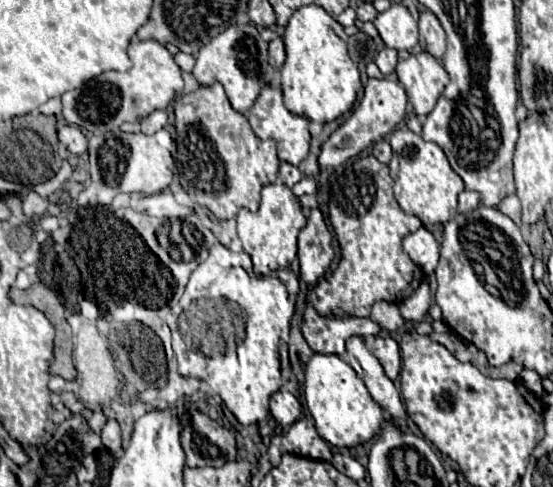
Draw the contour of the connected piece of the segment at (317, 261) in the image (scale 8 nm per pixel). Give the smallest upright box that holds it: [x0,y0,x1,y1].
[299,208,335,284]

